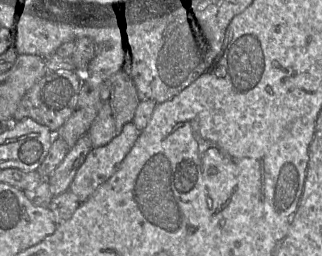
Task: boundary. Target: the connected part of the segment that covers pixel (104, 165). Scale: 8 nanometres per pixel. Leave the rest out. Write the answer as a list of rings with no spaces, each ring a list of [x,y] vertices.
[[[131,121],[125,124],[121,132],[108,144],[90,150],[69,188],[77,196],[80,204],[118,170],[139,134],[140,131]]]

